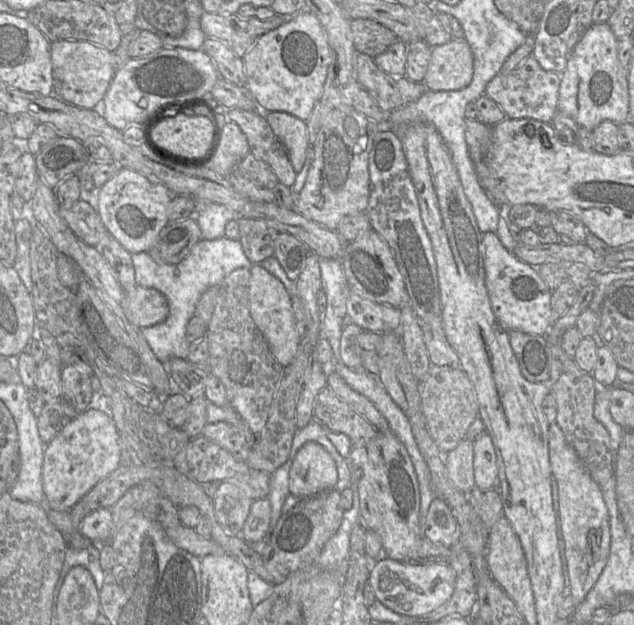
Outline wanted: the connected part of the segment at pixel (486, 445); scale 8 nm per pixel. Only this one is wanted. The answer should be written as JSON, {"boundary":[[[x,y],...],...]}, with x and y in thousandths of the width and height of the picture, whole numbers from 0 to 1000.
{"boundary":[[[765,690],[746,712],[749,781],[757,784],[784,781],[785,744],[774,698]]]}

